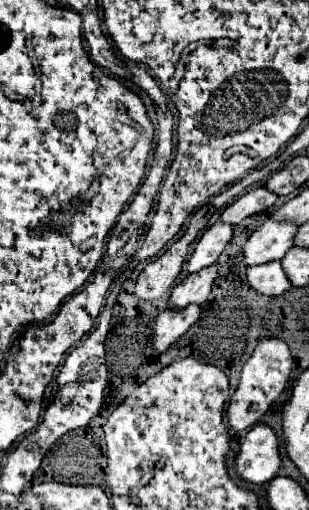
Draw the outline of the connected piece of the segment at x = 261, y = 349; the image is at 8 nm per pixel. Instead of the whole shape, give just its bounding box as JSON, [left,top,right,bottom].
[227,338,293,432]

